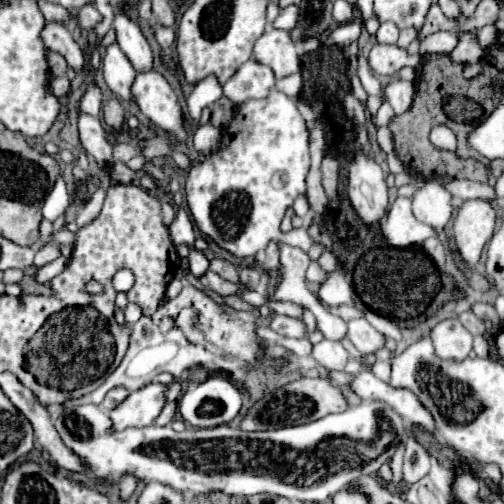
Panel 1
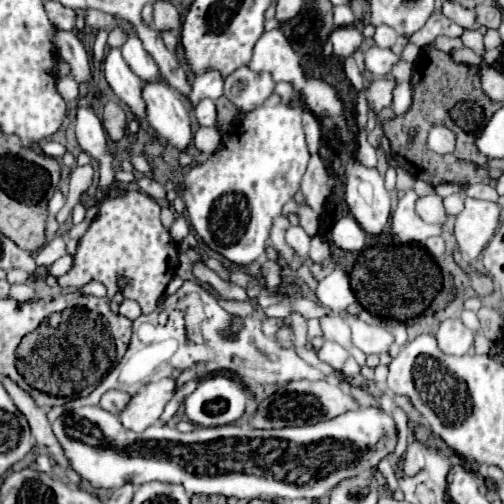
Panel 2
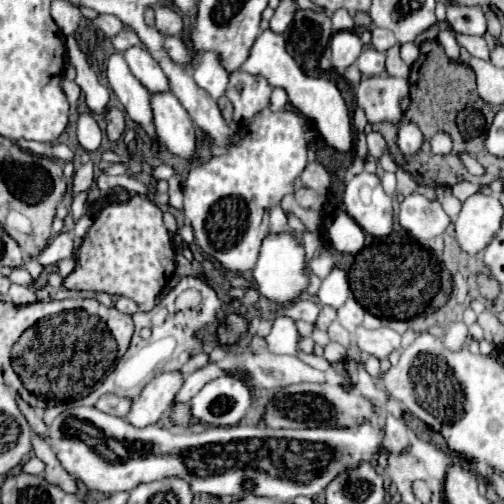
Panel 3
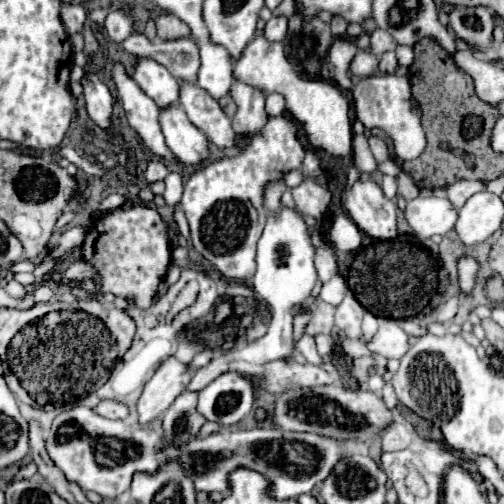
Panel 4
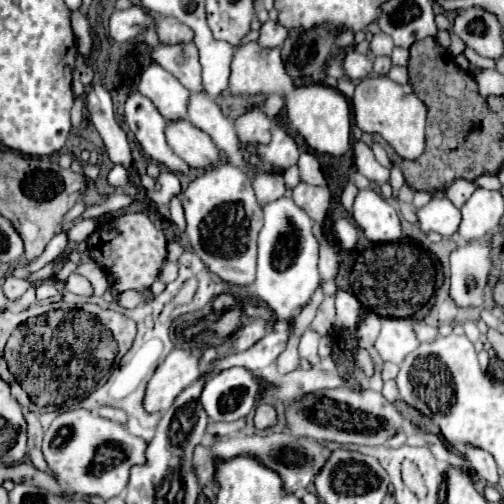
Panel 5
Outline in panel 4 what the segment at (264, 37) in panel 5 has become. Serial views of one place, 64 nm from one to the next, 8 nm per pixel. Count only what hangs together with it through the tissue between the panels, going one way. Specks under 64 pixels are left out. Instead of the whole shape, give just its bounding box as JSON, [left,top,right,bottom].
[264,16,288,40]

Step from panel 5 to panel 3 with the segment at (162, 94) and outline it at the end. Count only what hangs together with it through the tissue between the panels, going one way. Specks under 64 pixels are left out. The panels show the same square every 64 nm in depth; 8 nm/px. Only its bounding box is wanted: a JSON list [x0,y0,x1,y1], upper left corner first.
[122,46,170,92]

